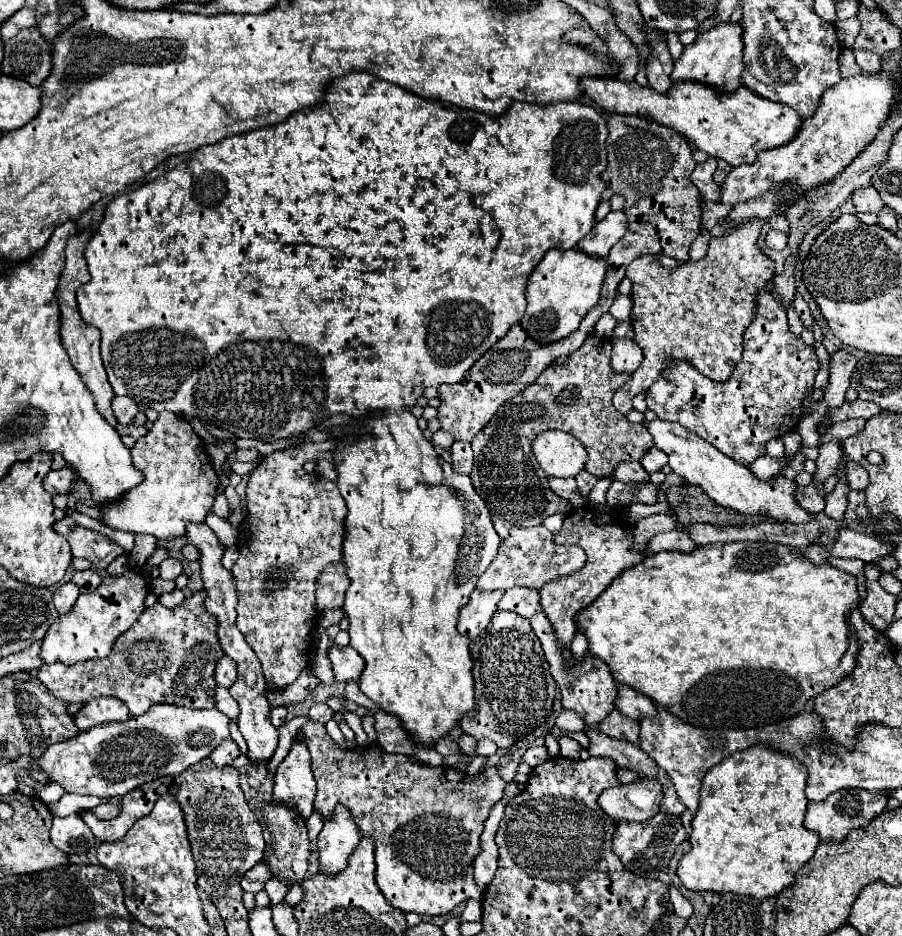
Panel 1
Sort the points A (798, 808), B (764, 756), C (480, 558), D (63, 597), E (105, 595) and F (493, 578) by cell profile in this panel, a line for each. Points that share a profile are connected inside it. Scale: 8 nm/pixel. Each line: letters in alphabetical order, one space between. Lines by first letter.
A B
C
D
E
F

